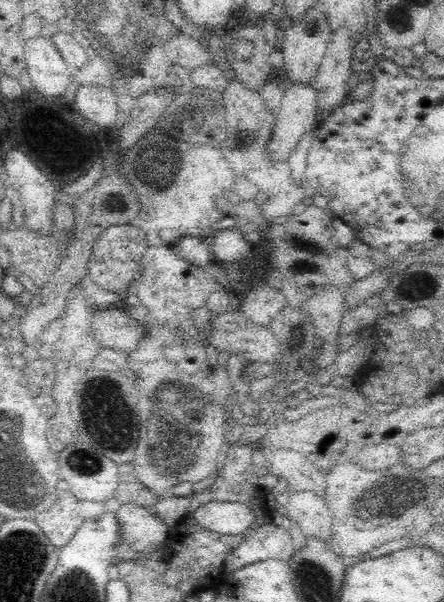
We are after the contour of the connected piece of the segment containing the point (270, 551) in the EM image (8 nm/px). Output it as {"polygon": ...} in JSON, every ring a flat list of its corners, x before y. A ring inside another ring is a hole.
{"polygon":[[271,522,255,529,250,528,247,538,224,558,224,568,228,572,270,558,289,562,294,552,291,535,283,527]]}

